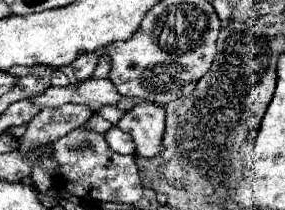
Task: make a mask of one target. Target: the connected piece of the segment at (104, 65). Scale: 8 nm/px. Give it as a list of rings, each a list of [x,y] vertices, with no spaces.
[[[104,53],[99,56],[99,62],[91,78],[107,78],[110,69],[110,59]]]

